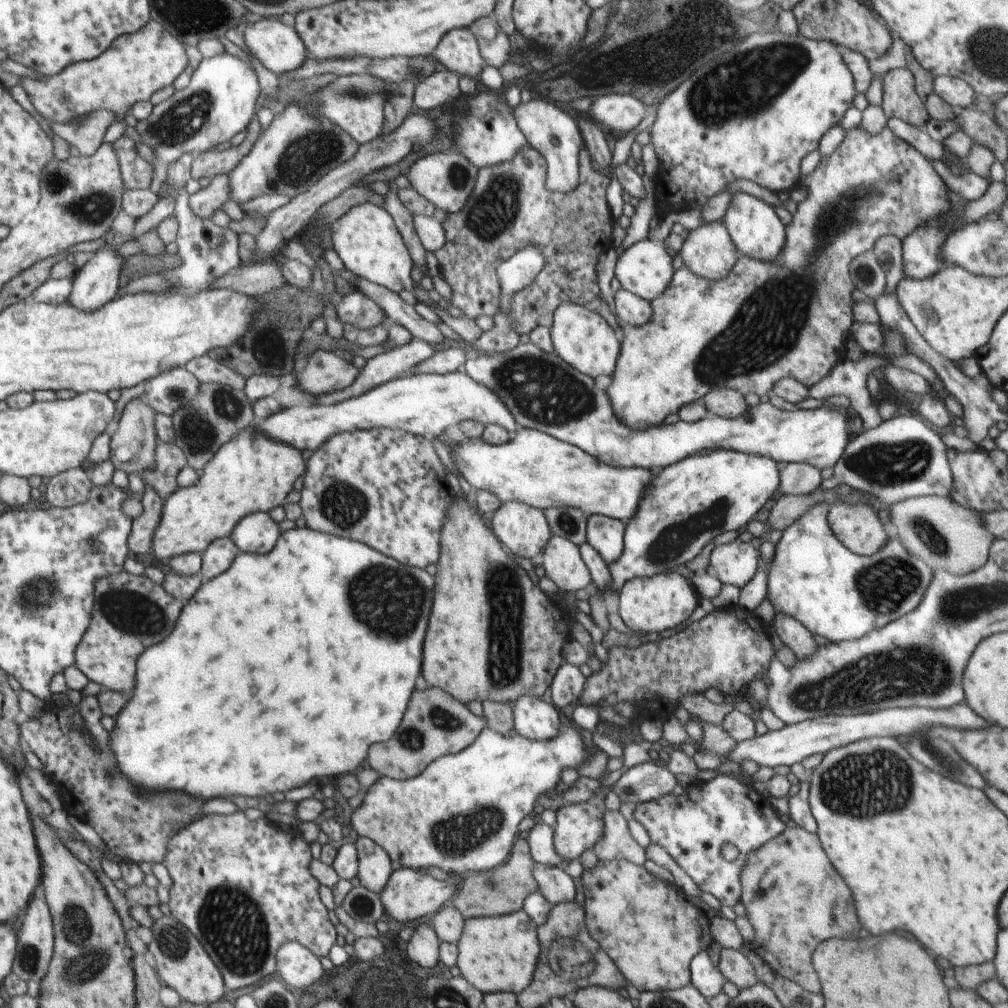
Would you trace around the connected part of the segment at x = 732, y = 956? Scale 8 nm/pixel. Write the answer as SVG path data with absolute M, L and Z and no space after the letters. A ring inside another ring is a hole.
M723 948L720 951L718 968L725 980L737 986L739 990L759 982L754 967L739 950Z

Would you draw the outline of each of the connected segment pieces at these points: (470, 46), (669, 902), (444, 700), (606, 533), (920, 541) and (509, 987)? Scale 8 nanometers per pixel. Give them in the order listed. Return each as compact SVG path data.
M462 27L447 33L435 48L433 56L440 67L475 80L478 80L486 65L479 49L479 40L471 28Z
M599 861L597 866L591 872L583 872L580 879L582 880L583 890L585 893L585 923L590 936L600 945L600 948L613 960L613 963L618 967L618 970L624 975L627 982L632 986L642 991L669 991L672 989L682 988L684 985L691 984L691 974L689 971L690 961L700 951L708 949L713 942L710 932L711 919L701 911L697 906L694 906L686 894L678 889L673 882L665 884L661 880L657 880L657 875L652 875L644 868L644 866L635 865L628 861Z
M430 687L423 692L417 690L412 692L407 709L405 710L403 719L400 721L399 729L394 736L383 743L374 743L367 751L368 764L380 776L390 777L397 781L405 781L418 776L424 769L438 757L457 753L470 746L480 731L485 727L486 718L478 718L470 712L466 705L459 700L453 699L447 692Z
M606 515L587 517L587 543L598 552L606 564L614 562L623 551L625 524Z
M927 496L906 499L889 508L889 519L900 531L898 538L901 540L901 545L912 557L924 561L929 566L932 576L938 571L948 571L953 575L963 575L982 568L989 559L992 543L997 539L985 527L983 514L981 512L971 509L966 505L958 504L950 496Z
M524 910L509 915L465 919L456 944L457 966L462 977L483 995L522 992L532 982L541 952L537 928Z

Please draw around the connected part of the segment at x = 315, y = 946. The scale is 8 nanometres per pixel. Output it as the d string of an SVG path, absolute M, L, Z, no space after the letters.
M238 810L231 815L223 815L219 813L210 813L192 823L188 827L182 828L176 835L173 835L169 843L169 850L162 864L168 869L173 880L173 886L169 890L169 909L171 915L175 917L180 924L185 925L201 942L204 950L212 959L212 962L220 968L222 978L224 978L225 988L230 990L238 990L238 988L246 988L252 986L256 982L260 982L264 976L270 976L277 970L276 953L278 949L285 943L296 941L303 944L314 956L326 957L330 947L336 943L336 930L328 919L328 909L322 903L318 894L318 888L321 885L309 871L309 862L312 860L310 853L310 844L307 843L296 832L285 832L281 828L272 825L272 822L265 817L257 820L249 820L243 811Z

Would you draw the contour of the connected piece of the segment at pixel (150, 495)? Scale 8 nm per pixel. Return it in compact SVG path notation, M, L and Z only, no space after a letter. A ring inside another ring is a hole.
M144 483L146 493L140 498L143 504L143 514L135 520L130 534L130 545L133 554L148 554L153 552L153 538L163 515L163 500L153 488Z

